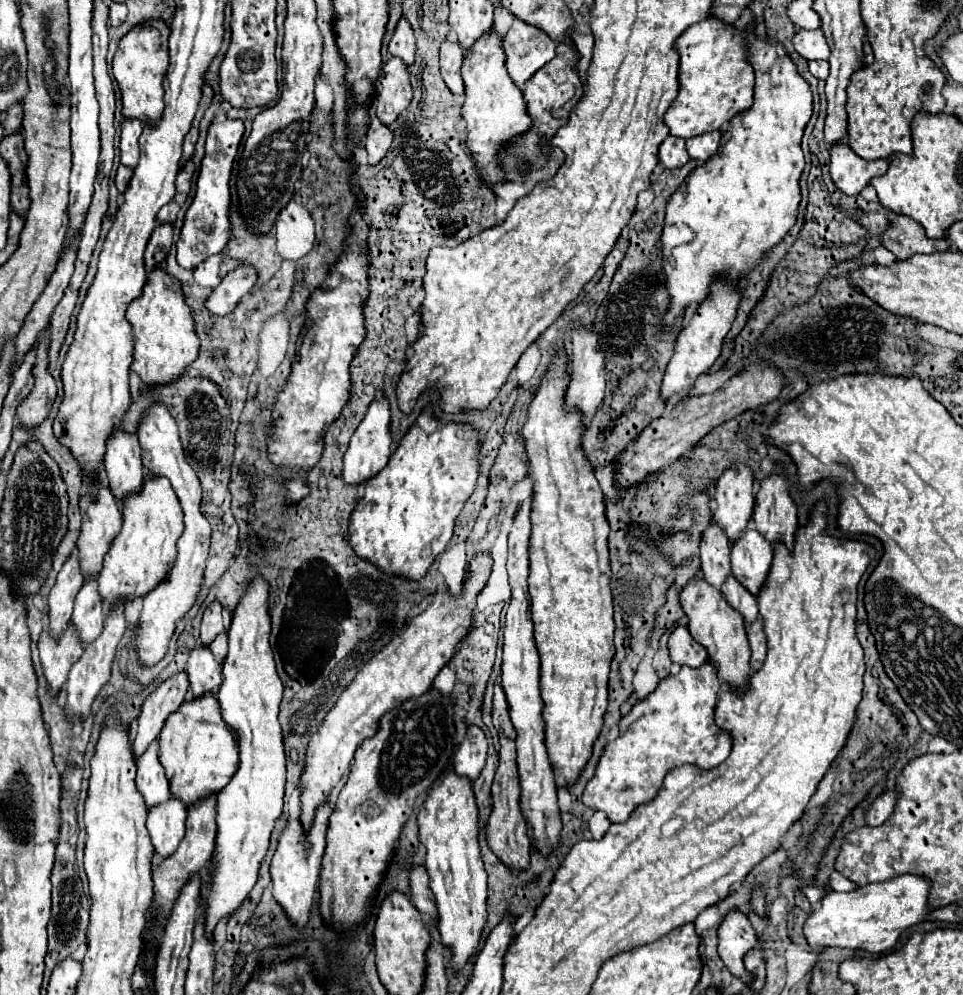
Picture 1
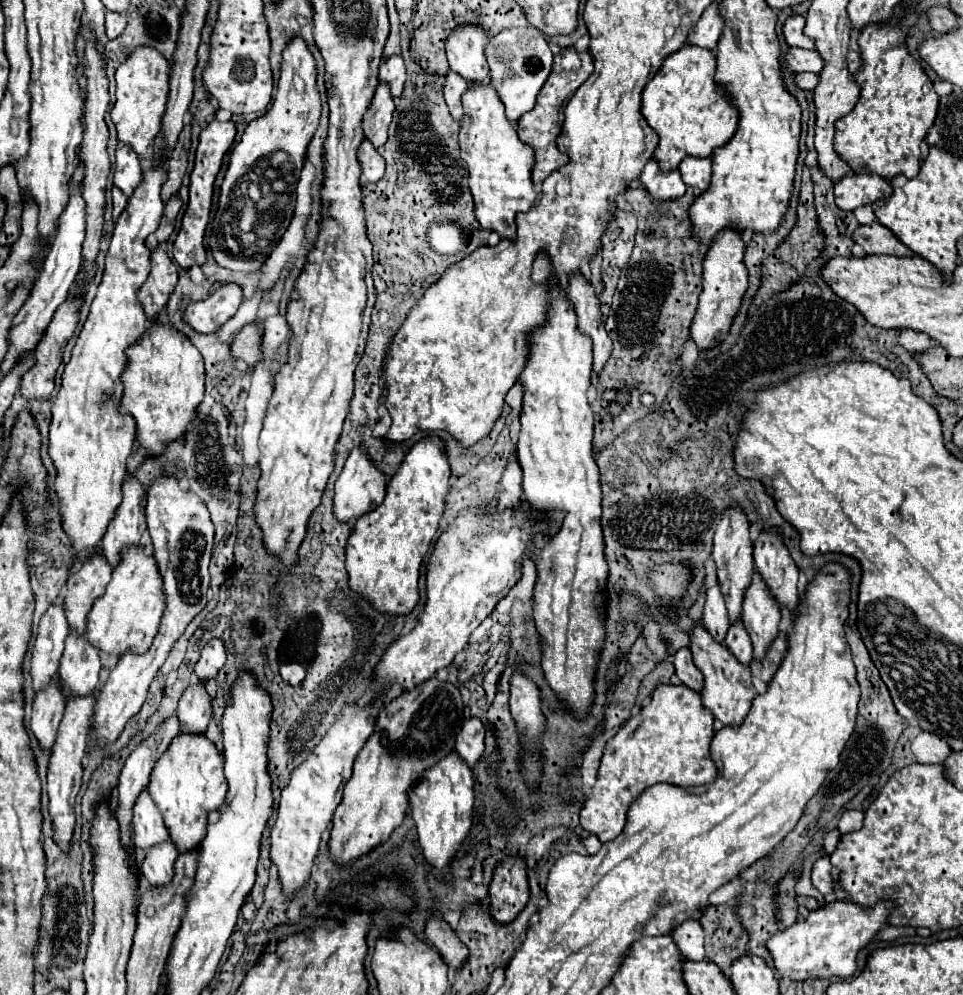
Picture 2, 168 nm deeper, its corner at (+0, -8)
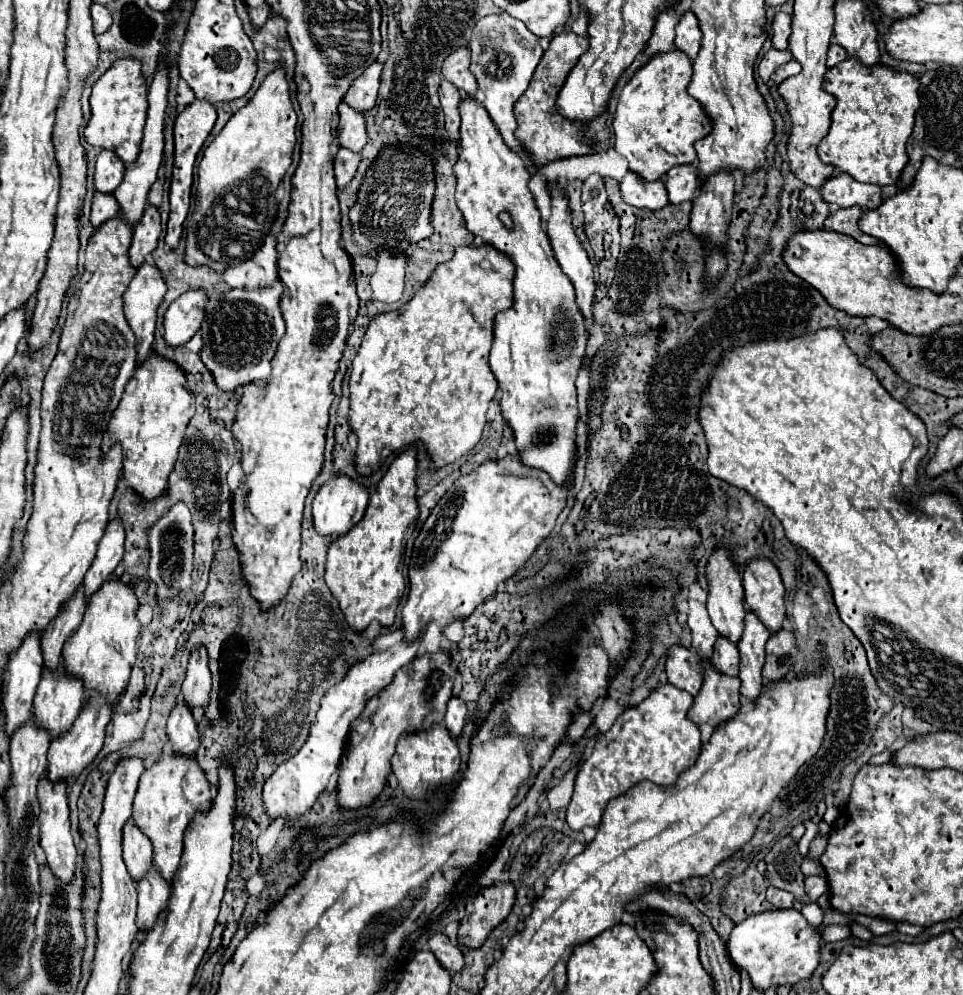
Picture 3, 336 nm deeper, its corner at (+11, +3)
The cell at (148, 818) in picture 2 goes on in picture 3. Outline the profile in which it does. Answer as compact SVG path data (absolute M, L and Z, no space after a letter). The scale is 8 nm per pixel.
M132 818L124 824L122 834L124 834L124 862L134 882L138 882L144 876L144 872L152 866L152 842L148 842L148 836L140 832Z

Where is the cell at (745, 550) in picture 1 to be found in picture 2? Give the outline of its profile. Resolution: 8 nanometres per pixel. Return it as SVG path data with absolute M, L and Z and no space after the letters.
M753 573L753 581L747 589L743 603L743 625L753 643L753 659L761 661L777 637L777 625L781 619L781 609L769 597L759 573Z

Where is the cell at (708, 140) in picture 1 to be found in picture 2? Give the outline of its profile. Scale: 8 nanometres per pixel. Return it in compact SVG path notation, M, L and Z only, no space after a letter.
M685 157L679 165L681 179L687 187L693 187L697 193L707 191L709 181L711 181L711 159L693 159Z

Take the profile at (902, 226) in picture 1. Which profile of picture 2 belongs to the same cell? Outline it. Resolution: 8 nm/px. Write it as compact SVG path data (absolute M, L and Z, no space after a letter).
M879 223L859 225L853 231L853 241L861 245L869 255L897 255L897 257L911 255L911 251L901 241L897 241L887 227Z

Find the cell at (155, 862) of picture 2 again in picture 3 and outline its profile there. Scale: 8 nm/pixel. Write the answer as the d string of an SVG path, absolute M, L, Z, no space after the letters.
M150 868L148 874L138 882L138 928L150 930L160 914L166 908L170 896L170 882L156 870Z

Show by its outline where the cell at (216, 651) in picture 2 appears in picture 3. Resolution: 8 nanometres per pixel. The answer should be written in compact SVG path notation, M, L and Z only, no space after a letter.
M198 646L192 650L188 660L188 672L182 684L184 702L188 702L190 708L196 708L196 706L204 708L208 704L210 686L212 686L212 678L208 670L208 652L204 646Z

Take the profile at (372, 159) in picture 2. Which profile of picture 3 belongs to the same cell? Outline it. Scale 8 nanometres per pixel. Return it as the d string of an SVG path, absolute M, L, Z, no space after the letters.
M344 148L338 150L338 154L336 154L336 164L334 164L338 188L344 188L346 184L350 184L350 180L354 178L358 166L360 166L360 152L344 150Z

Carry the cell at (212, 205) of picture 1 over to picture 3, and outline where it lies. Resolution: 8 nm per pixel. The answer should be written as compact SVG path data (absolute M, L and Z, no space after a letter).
M202 100L188 104L186 110L182 114L178 114L178 118L176 118L176 124L174 124L174 170L172 170L172 186L170 186L170 220L168 220L168 230L166 230L166 238L164 238L170 248L176 248L180 242L182 226L184 226L184 220L186 220L188 208L190 208L194 162L216 124L216 118L218 118L216 108Z

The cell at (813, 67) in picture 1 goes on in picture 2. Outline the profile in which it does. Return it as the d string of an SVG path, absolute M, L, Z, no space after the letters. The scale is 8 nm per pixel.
M803 73L803 75L797 75L795 77L797 87L803 89L803 91L813 91L815 89L815 81L819 81L819 75L817 73Z

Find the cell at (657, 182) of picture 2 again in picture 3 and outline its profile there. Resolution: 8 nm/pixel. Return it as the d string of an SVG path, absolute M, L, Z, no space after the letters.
M628 170L628 174L622 178L620 190L624 202L636 208L660 210L668 204L668 192L664 190L664 180L644 182L644 178L640 180L636 174L632 174L632 170Z

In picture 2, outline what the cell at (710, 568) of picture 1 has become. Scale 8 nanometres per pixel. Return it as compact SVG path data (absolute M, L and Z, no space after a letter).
M717 585L707 589L707 603L705 603L705 611L703 611L701 623L713 635L713 639L717 643L725 641L725 635L727 635L727 629L729 629L729 621L727 621L727 609L723 605L723 595L719 593Z

